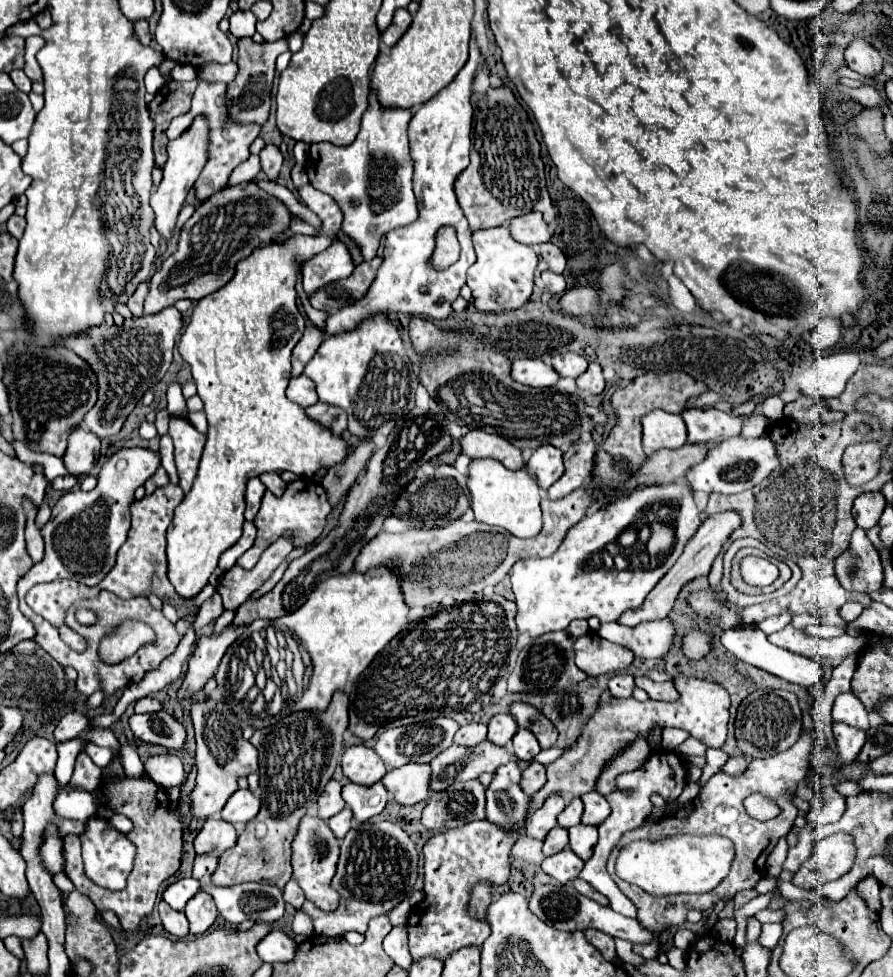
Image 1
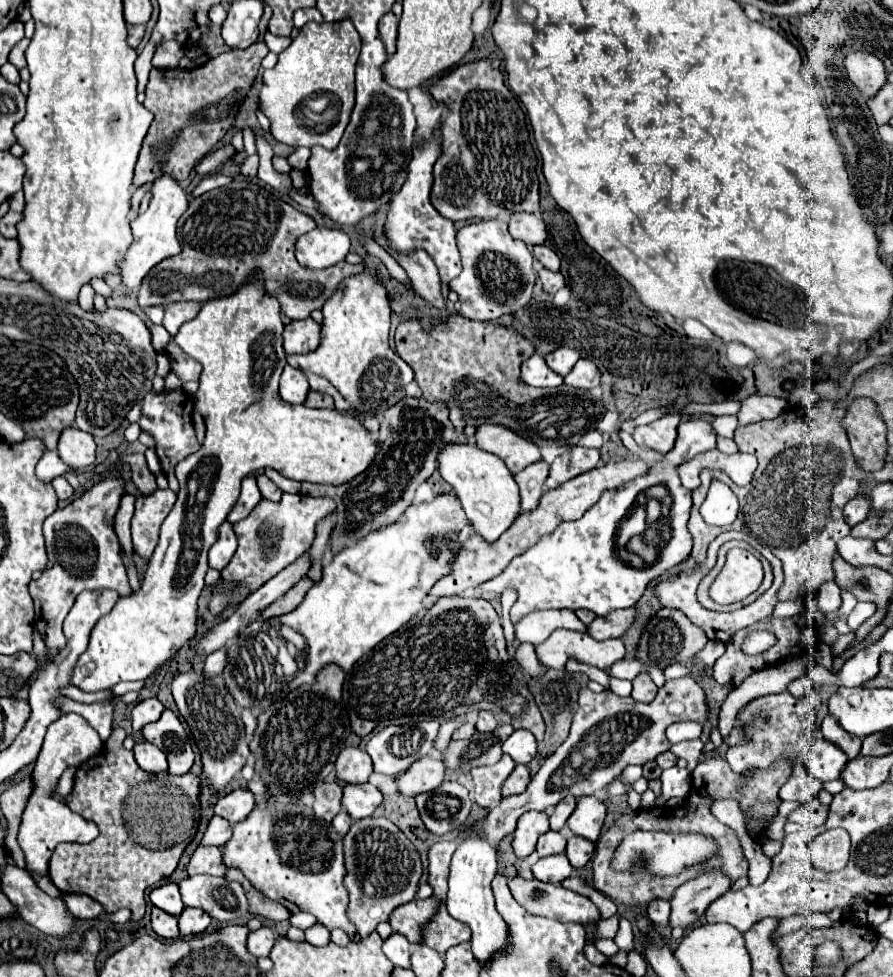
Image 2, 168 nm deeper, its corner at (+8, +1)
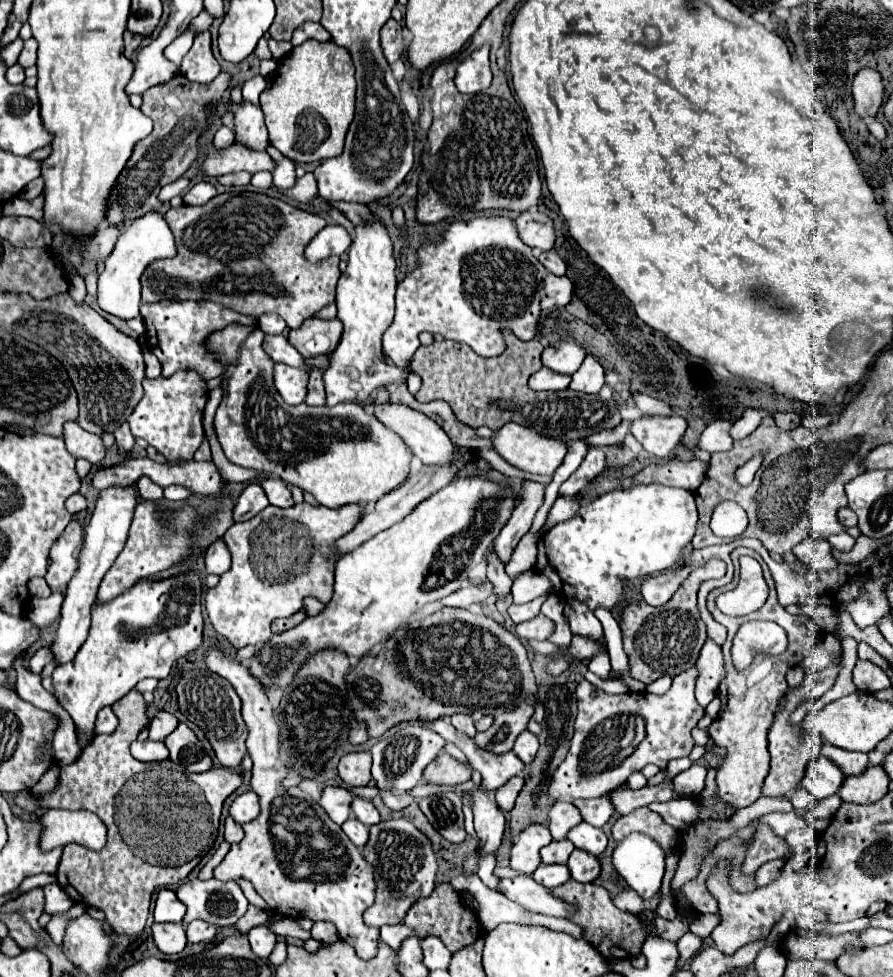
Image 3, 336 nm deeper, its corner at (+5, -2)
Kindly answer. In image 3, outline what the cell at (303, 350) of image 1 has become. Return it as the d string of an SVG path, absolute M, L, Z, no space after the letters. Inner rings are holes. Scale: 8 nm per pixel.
M311 318L305 320L301 328L289 332L289 344L297 348L297 352L305 358L317 354L333 354L341 340L343 324L339 318L333 320L319 320Z

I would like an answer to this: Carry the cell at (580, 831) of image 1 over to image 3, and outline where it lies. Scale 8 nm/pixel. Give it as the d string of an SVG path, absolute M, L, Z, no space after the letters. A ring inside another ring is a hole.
M575 850L571 854L571 860L567 862L569 870L571 870L571 878L575 878L577 882L581 884L589 884L589 882L595 882L601 874L601 864L595 856L587 854L587 852L581 852L581 850Z

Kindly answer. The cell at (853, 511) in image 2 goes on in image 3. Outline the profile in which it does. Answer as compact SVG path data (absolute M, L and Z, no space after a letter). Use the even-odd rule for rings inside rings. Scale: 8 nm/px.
M839 508L837 518L839 518L839 522L841 522L845 528L857 526L857 516L855 516L855 512L851 512L851 508Z

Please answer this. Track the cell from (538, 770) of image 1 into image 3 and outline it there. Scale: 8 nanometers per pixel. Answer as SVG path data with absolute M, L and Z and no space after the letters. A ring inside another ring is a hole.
M515 776L511 778L507 784L503 784L499 790L497 790L497 804L501 810L511 810L515 800L517 800L517 794L521 792L523 788L523 778Z

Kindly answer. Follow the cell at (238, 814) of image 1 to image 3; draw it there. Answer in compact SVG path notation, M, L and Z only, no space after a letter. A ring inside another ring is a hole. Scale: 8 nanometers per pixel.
M245 792L237 796L229 808L229 814L235 822L245 824L259 816L259 796L255 792Z

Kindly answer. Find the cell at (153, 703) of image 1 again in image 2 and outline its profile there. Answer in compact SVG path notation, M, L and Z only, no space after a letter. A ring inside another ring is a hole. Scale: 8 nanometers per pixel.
M152 697L152 699L142 699L134 705L132 709L132 727L136 731L140 731L146 723L152 723L156 719L160 719L160 713L164 711L164 705Z

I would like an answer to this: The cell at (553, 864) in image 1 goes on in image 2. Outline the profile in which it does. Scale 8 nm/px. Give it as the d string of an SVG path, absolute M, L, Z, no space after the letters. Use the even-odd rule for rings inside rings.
M562 853L562 855L550 855L546 859L538 859L532 865L532 873L536 879L546 883L562 883L574 873L574 867L570 865L568 857Z

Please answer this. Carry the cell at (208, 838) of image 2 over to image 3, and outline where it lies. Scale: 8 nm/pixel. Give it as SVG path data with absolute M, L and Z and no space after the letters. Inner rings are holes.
M227 818L225 820L225 840L233 844L233 842L241 842L243 836L245 836L243 828L233 818Z

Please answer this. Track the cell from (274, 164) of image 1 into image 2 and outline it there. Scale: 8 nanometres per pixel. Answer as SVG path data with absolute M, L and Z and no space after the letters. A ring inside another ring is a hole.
M258 155L246 157L246 161L242 163L240 173L242 173L242 175L246 175L246 177L256 177L256 171L258 171Z

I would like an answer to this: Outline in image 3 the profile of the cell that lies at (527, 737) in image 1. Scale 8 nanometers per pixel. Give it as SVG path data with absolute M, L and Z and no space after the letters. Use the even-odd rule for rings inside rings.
M525 730L523 734L519 734L519 738L515 740L515 746L513 746L513 752L525 762L525 764L531 764L535 754L539 750L539 740L535 734L531 734L529 730Z

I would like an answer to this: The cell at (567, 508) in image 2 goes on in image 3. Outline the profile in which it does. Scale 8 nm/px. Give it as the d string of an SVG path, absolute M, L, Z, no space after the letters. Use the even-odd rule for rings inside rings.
M557 498L557 502L553 504L551 512L549 512L549 518L547 518L547 528L559 524L561 520L569 520L571 516L575 516L575 512L579 510L581 502L577 498L571 498L571 500L565 500L565 498Z

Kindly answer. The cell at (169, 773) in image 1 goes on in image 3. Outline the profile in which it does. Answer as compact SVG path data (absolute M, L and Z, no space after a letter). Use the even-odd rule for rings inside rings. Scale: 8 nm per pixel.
M135 740L131 744L131 754L141 762L161 762L169 758L169 750L163 742L153 740Z

